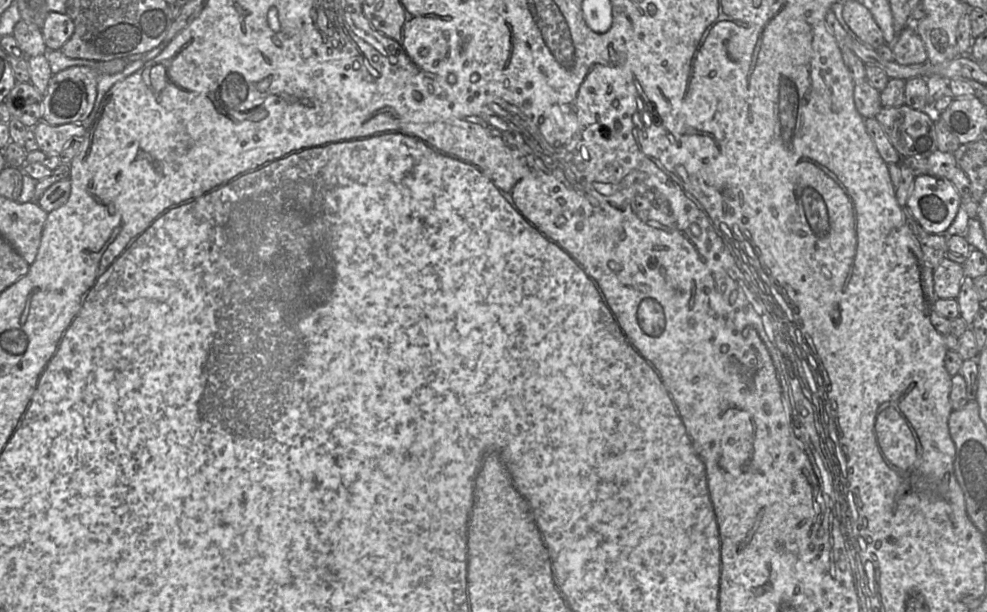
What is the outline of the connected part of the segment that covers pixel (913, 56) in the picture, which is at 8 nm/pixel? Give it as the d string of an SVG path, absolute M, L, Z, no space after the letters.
M916 23L908 26L897 35L891 45L893 61L901 65L916 65L927 61L927 52L924 43L916 32Z

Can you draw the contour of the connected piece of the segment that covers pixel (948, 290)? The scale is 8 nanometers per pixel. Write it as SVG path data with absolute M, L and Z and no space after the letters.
M944 258L933 272L934 296L938 299L957 298L965 276L963 264Z

